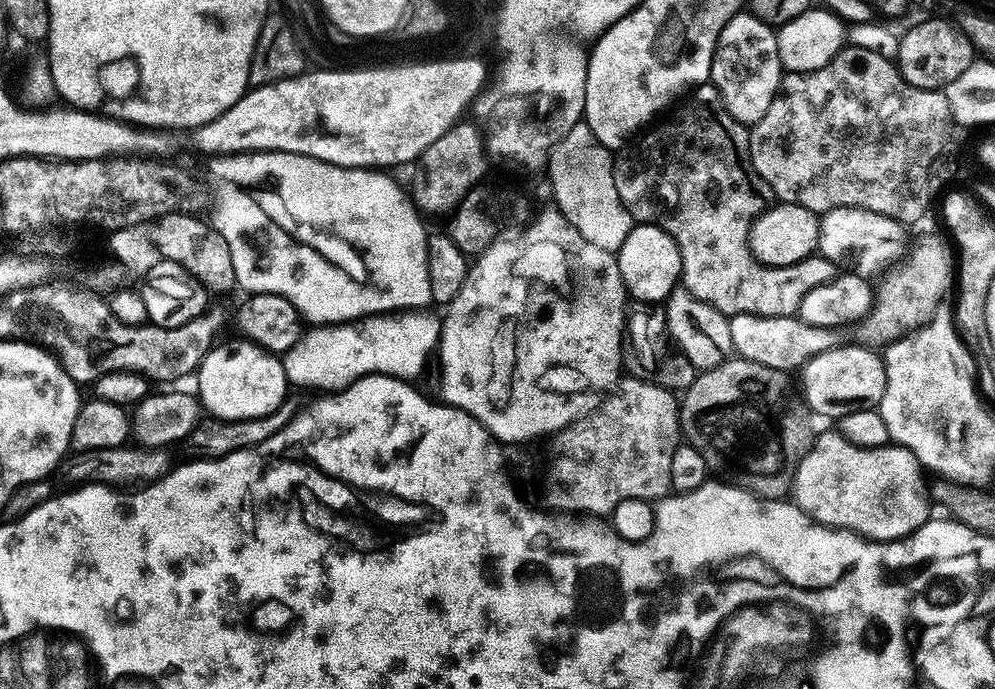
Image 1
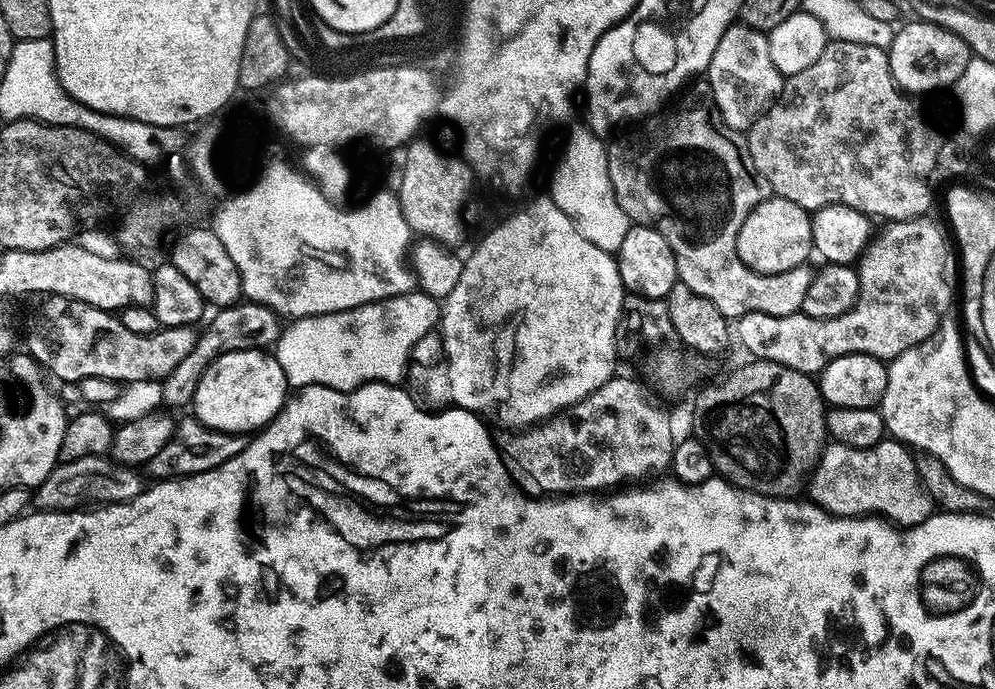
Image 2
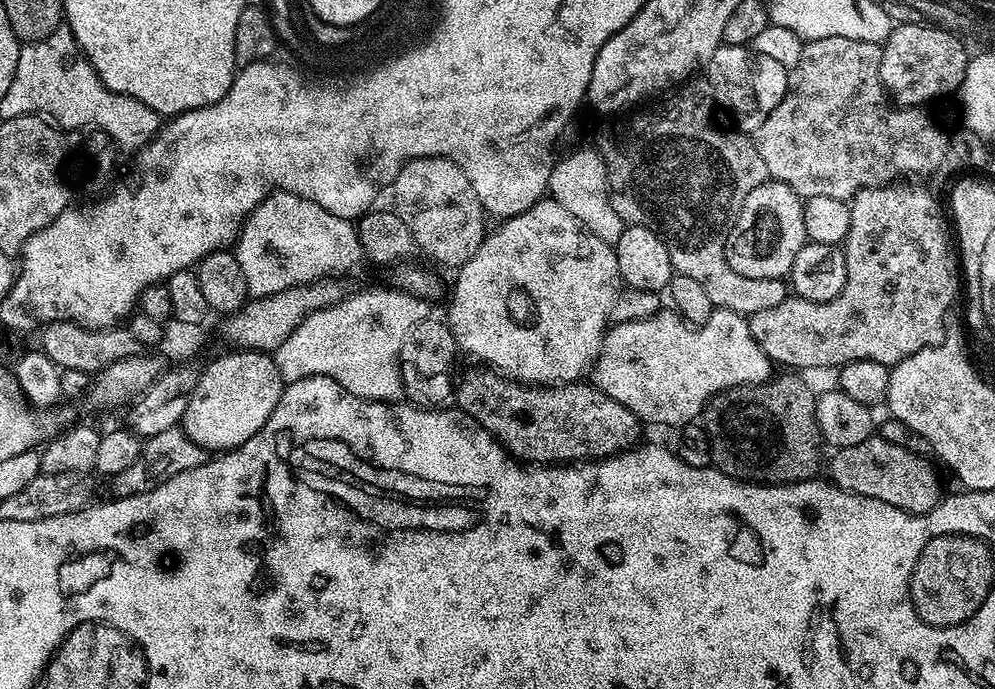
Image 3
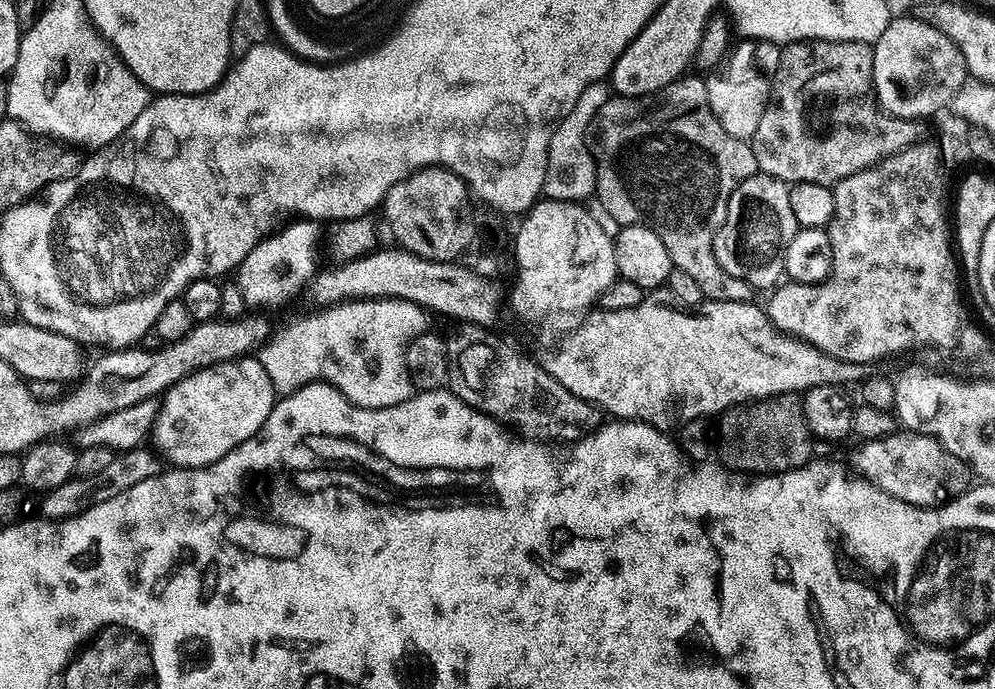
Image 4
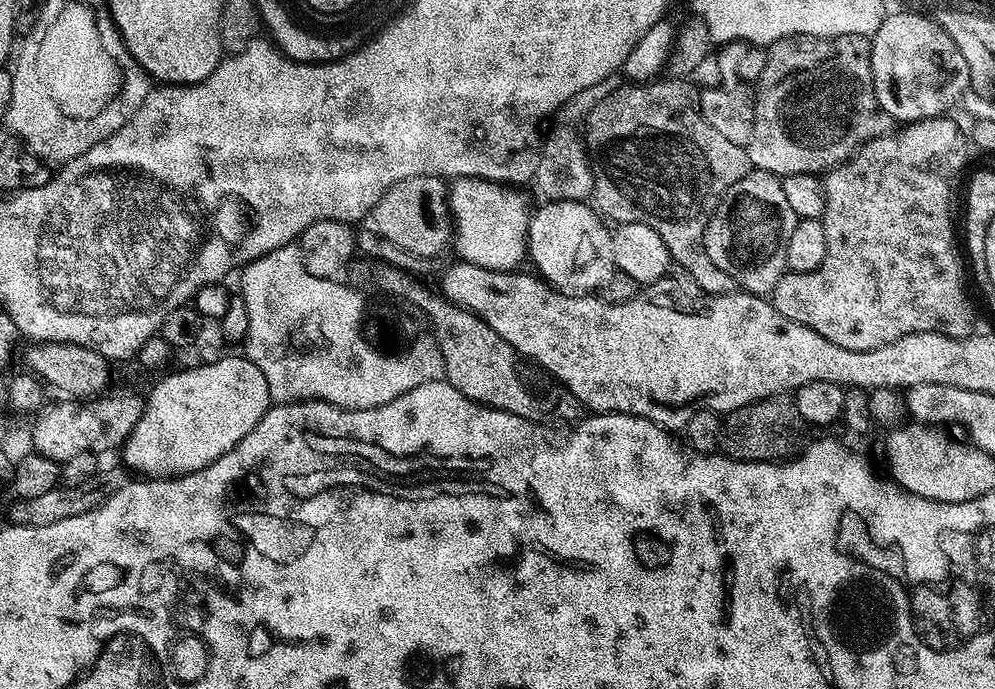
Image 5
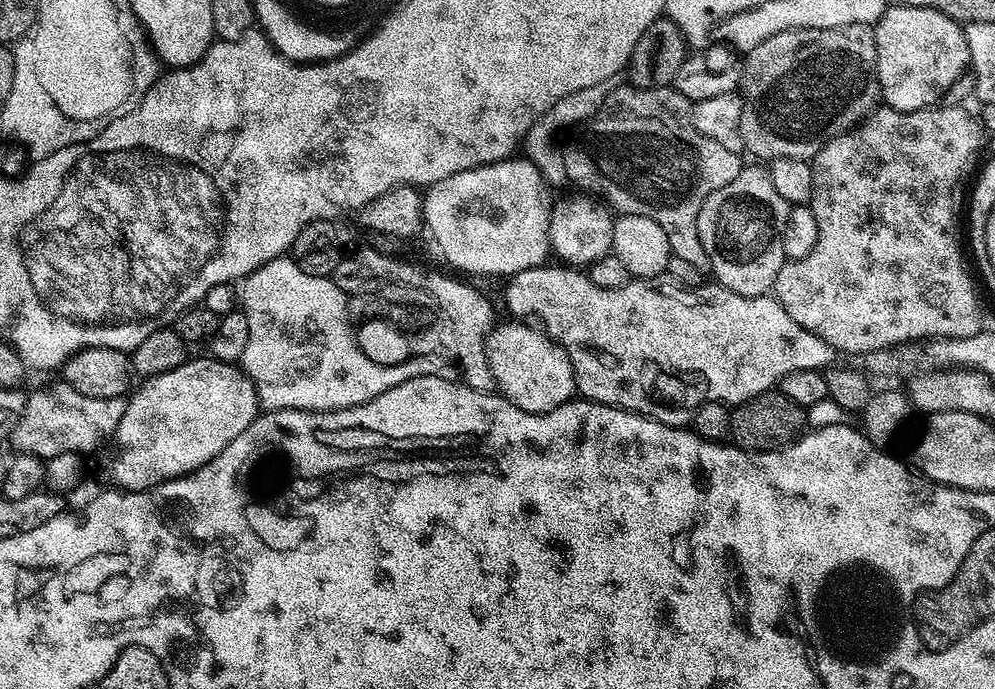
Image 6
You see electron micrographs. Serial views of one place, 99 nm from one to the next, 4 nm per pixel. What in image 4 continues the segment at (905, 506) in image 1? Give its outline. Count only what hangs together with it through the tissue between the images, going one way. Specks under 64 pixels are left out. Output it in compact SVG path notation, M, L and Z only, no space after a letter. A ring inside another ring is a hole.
M897 430L881 440L866 440L857 445L852 452L851 471L864 480L869 480L874 486L878 486L878 490L886 490L886 494L894 498L902 498L902 502L910 502L919 508L938 508L954 497L961 496L970 487L968 466L958 458L954 458L954 454L950 454L938 441L929 436L907 430Z

